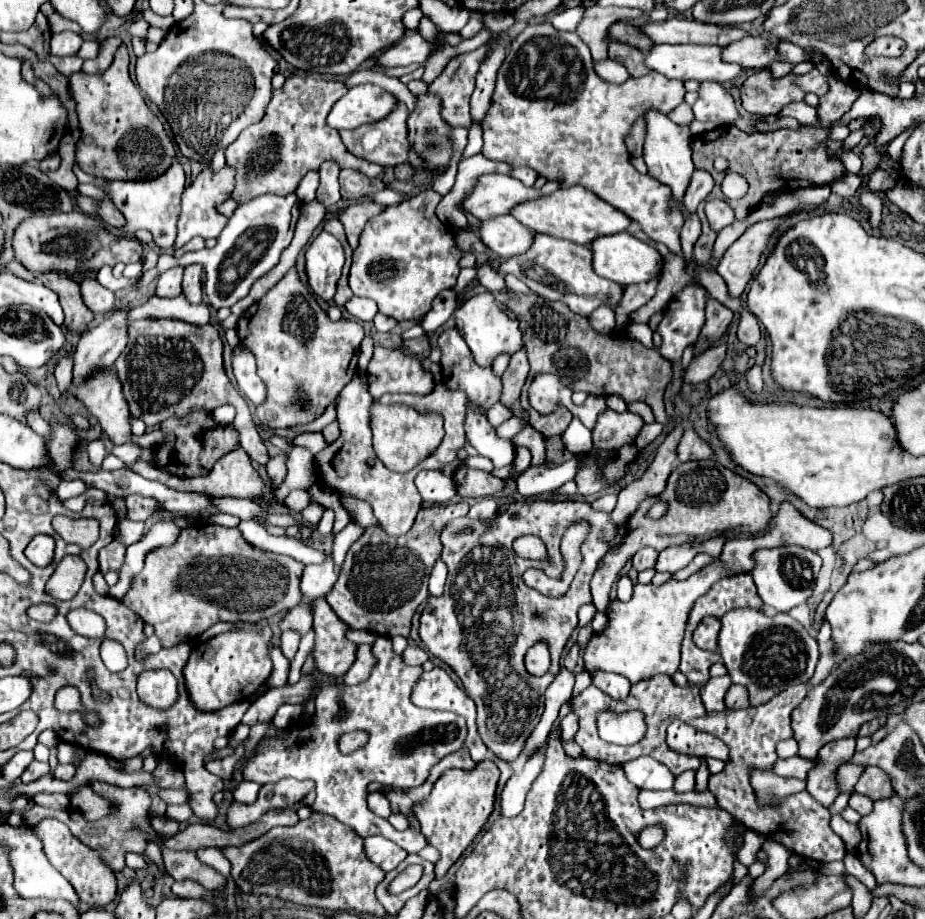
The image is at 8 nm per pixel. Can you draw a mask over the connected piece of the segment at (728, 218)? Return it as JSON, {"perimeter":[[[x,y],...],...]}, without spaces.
{"perimeter":[[[712,199],[706,203],[706,216],[714,231],[720,231],[734,221],[734,211],[730,209],[728,203],[724,203],[720,199]]]}

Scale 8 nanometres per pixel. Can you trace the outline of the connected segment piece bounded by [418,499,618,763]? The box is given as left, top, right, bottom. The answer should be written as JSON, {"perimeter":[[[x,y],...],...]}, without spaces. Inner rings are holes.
{"perimeter":[[[568,499],[568,501],[514,501],[514,503],[504,503],[504,505],[500,505],[496,519],[488,527],[486,527],[486,523],[480,523],[480,521],[470,521],[470,519],[464,519],[464,521],[466,521],[466,525],[474,525],[474,533],[464,533],[464,531],[458,533],[460,529],[456,527],[456,523],[448,531],[442,531],[444,551],[442,551],[440,559],[448,565],[448,581],[446,581],[444,593],[440,597],[428,599],[428,603],[426,603],[426,607],[420,615],[418,635],[420,635],[422,643],[426,645],[426,649],[434,657],[438,657],[448,667],[454,669],[454,673],[460,677],[460,681],[464,685],[466,695],[476,703],[476,709],[478,709],[476,725],[478,725],[478,733],[480,733],[480,739],[484,741],[484,745],[498,759],[512,763],[512,761],[516,761],[516,757],[520,755],[520,751],[524,747],[524,741],[528,739],[528,735],[532,733],[536,723],[540,721],[540,715],[544,711],[544,705],[542,705],[544,691],[552,683],[556,673],[560,671],[562,649],[564,649],[568,637],[572,635],[574,627],[578,625],[578,607],[582,603],[590,601],[590,579],[592,579],[592,575],[598,567],[598,561],[610,549],[610,543],[618,533],[618,525],[610,519],[608,513],[598,513],[590,507],[590,503],[572,501],[572,499]],[[578,519],[586,519],[592,525],[592,529],[590,529],[590,535],[582,546],[583,561],[580,565],[580,571],[576,573],[566,595],[552,599],[552,597],[544,597],[538,591],[526,587],[524,581],[522,581],[522,573],[530,567],[542,569],[544,573],[554,573],[552,577],[562,575],[564,557],[560,553],[560,537],[568,529],[568,525],[572,525]],[[522,535],[540,537],[544,541],[552,561],[544,563],[544,561],[520,559],[520,557],[516,561],[512,543],[514,543],[514,539],[518,539]],[[504,633],[508,633],[508,637],[512,637],[512,641],[506,641]],[[536,643],[546,643],[548,649],[550,649],[550,655],[552,655],[552,667],[544,677],[530,677],[528,671],[524,669],[524,655]]]}

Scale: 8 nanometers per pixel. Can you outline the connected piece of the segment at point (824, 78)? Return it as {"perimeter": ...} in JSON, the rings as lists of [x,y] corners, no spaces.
{"perimeter":[[[764,69],[764,71],[756,71],[754,75],[750,75],[744,85],[740,87],[740,97],[742,97],[742,105],[748,113],[752,115],[778,115],[780,109],[792,101],[802,101],[806,93],[816,93],[818,97],[822,97],[824,93],[828,93],[828,75],[822,75],[818,69],[812,69],[810,73],[806,75],[786,75],[784,79],[778,79],[774,81],[770,71]]]}

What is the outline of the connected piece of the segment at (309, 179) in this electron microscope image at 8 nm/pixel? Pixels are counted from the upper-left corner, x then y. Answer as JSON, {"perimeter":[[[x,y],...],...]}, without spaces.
{"perimeter":[[[310,171],[310,173],[300,181],[300,185],[298,185],[298,189],[296,189],[296,195],[300,197],[302,203],[310,203],[310,201],[314,201],[314,197],[316,197],[316,189],[318,189],[318,173],[316,173],[316,171]]]}

